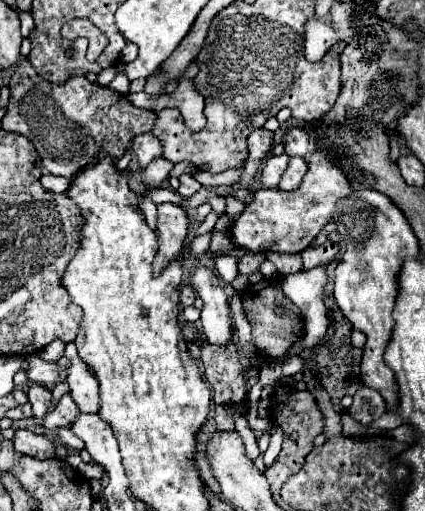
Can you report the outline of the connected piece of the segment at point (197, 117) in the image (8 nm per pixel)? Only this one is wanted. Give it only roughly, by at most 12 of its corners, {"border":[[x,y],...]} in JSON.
{"border":[[181,81],[171,95],[145,91],[133,105],[161,111],[177,107],[193,131],[205,127],[203,95],[193,81]]}

